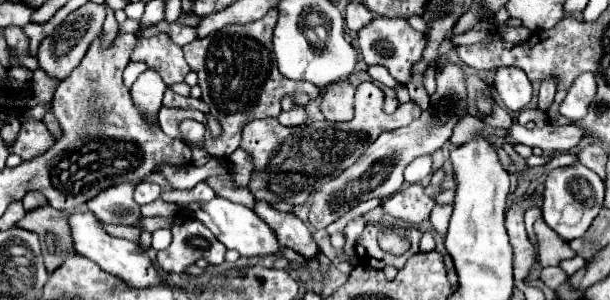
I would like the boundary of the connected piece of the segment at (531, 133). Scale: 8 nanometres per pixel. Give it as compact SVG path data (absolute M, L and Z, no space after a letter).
M518 122L512 124L512 128L506 132L506 138L526 144L526 146L540 146L546 154L550 152L568 152L574 146L580 144L582 138L586 138L586 132L580 126L568 124L568 126L550 126L546 124L544 128L526 128L520 126Z

